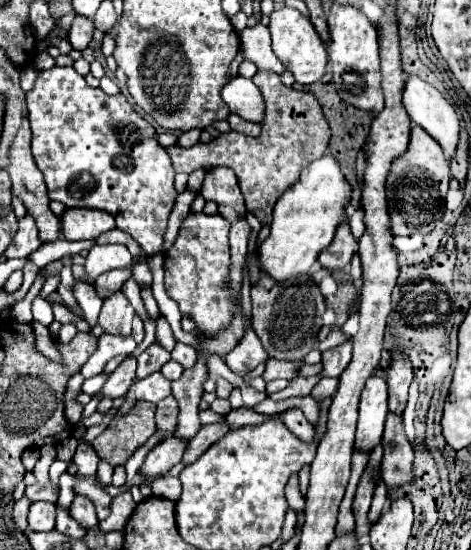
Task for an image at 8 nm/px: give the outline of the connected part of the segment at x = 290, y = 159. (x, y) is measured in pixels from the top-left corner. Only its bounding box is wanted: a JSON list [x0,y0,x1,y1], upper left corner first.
[167,71,331,225]

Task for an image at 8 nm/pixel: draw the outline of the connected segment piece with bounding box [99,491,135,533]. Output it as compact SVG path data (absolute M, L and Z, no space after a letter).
M121 493L119 497L115 497L111 501L111 515L99 523L101 531L109 533L109 531L121 531L125 527L125 523L129 521L129 515L135 509L135 501L131 499L131 493Z

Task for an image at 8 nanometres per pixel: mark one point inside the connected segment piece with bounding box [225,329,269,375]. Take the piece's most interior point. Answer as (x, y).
(249, 353)

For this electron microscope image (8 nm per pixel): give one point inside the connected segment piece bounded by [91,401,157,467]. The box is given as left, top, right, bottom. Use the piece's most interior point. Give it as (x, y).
(118, 442)

